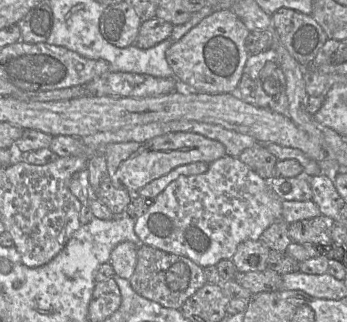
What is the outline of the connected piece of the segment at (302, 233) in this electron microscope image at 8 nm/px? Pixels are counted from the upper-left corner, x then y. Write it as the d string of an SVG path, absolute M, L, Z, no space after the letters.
M323 215L289 224L288 234L292 242L318 245L331 242L331 221Z

